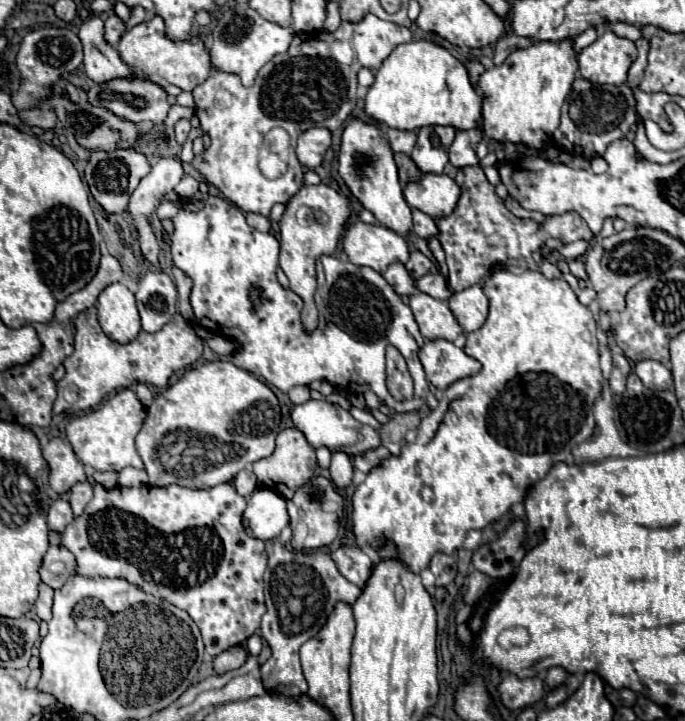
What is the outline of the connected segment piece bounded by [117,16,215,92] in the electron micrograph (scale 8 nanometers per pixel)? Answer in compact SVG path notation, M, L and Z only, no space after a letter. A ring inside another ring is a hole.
M151 16L147 22L141 22L125 32L117 50L129 66L145 72L151 78L161 78L169 84L175 84L185 92L191 92L195 86L203 84L203 80L207 80L207 76L215 70L211 68L211 56L203 42L203 36L193 36L189 40L171 40L165 32L161 16Z

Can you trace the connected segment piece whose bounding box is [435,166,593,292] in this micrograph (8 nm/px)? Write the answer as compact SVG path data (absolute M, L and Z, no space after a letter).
M481 166L459 168L455 182L461 188L455 210L449 216L435 218L435 226L439 228L437 238L447 256L449 286L453 292L479 284L481 276L489 274L493 268L523 266L529 270L539 270L541 260L545 260L561 244L593 238L587 222L577 212L547 216L541 224L533 222L531 218L513 216L505 208L505 202L495 194L495 188L489 184Z

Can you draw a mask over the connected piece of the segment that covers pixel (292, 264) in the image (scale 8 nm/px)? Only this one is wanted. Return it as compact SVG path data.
M317 184L317 186L303 186L289 202L285 208L285 214L279 222L281 226L281 258L279 266L287 274L291 282L291 290L299 294L305 302L301 318L307 330L317 328L317 308L313 304L313 294L317 286L315 278L315 262L323 254L333 254L337 248L337 242L345 230L345 224L351 216L351 206L349 198L339 194L327 184Z

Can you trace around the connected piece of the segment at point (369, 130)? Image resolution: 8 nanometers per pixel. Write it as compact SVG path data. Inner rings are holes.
M353 118L345 126L341 134L341 148L339 148L339 174L347 182L351 194L363 204L363 208L371 210L375 218L387 228L391 228L393 232L407 236L411 228L411 208L405 202L405 196L397 178L393 150L377 124Z

